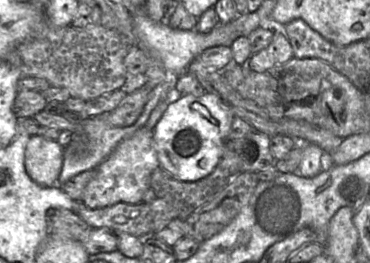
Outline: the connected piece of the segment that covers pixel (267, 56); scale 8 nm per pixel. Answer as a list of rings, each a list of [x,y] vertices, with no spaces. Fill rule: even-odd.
[[[275,31],[271,43],[259,52],[251,55],[247,67],[250,70],[264,72],[294,57],[289,39],[283,31]]]

